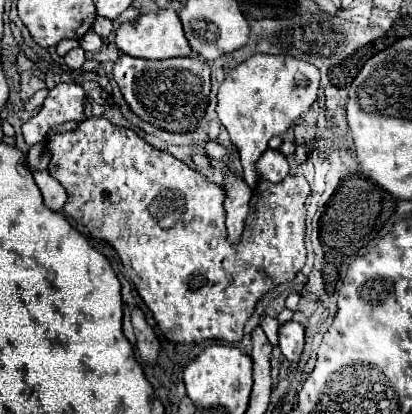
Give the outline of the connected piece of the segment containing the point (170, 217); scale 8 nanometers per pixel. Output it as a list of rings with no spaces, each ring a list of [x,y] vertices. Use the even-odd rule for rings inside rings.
[[[89,117],[75,131],[67,131],[67,133],[49,137],[49,149],[51,149],[51,155],[53,155],[51,163],[49,163],[49,175],[55,177],[67,191],[67,203],[63,205],[63,213],[67,217],[73,217],[77,223],[81,223],[91,233],[91,237],[109,243],[119,253],[123,265],[131,267],[131,269],[127,269],[131,281],[135,283],[139,295],[143,297],[143,301],[151,309],[161,333],[173,343],[201,343],[201,341],[205,341],[209,337],[215,337],[219,341],[229,341],[229,343],[241,341],[243,327],[245,327],[247,319],[253,315],[255,305],[259,303],[259,299],[265,297],[277,285],[293,281],[295,275],[301,271],[301,267],[305,265],[305,255],[307,255],[305,243],[303,243],[303,239],[305,239],[305,213],[307,213],[305,211],[305,199],[311,193],[311,189],[309,189],[307,179],[301,177],[301,175],[287,175],[281,183],[271,183],[267,179],[259,179],[257,189],[253,191],[249,202],[250,211],[245,221],[241,241],[237,245],[231,245],[227,241],[227,229],[225,229],[225,209],[223,205],[225,192],[223,188],[215,185],[213,181],[209,181],[199,171],[187,167],[183,161],[175,159],[171,153],[151,147],[135,131],[125,129],[125,127],[117,127],[117,125],[109,123],[103,117]]]

